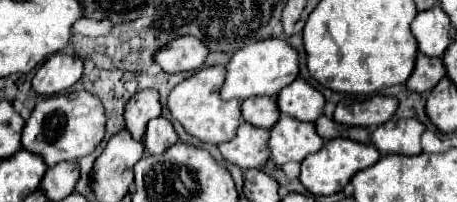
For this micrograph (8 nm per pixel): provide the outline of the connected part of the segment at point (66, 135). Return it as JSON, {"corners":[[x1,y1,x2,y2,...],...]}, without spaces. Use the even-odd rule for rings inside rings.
{"corners":[[87,91,77,93,59,93,53,97,39,99,31,117,23,129,23,147,31,153,37,153,45,159,45,163,57,165,61,161,75,161,79,157,89,155,105,135,105,107,101,101]]}

